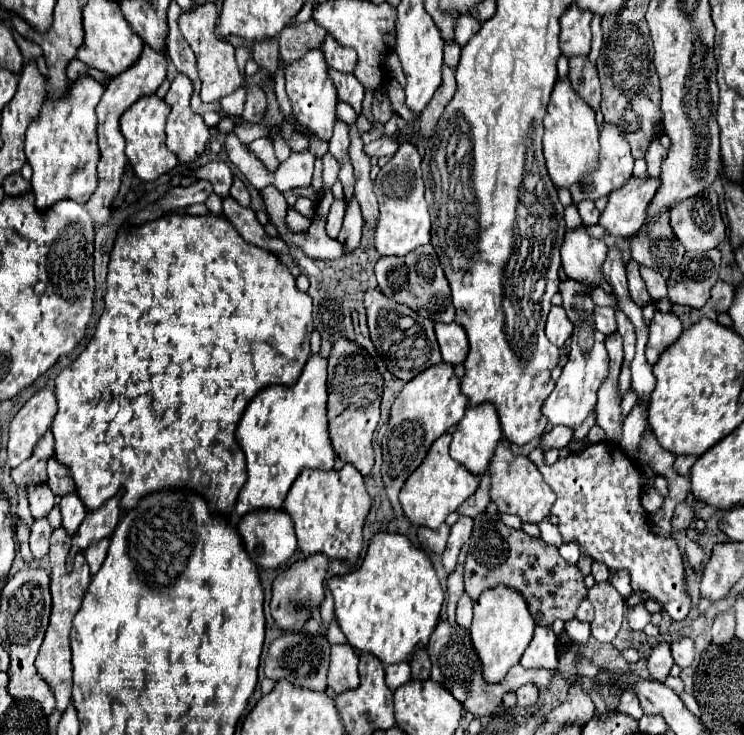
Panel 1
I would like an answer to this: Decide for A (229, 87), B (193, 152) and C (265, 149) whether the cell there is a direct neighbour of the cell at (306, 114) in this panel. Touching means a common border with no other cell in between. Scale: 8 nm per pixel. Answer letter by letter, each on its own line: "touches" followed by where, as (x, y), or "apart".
A: apart
B: apart
C: apart

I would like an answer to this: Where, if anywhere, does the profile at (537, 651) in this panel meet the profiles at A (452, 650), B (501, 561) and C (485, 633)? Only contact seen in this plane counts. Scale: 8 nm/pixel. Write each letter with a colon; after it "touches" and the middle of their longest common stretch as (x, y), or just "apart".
A: touches (537, 668)
B: touches (543, 626)
C: touches (528, 645)

